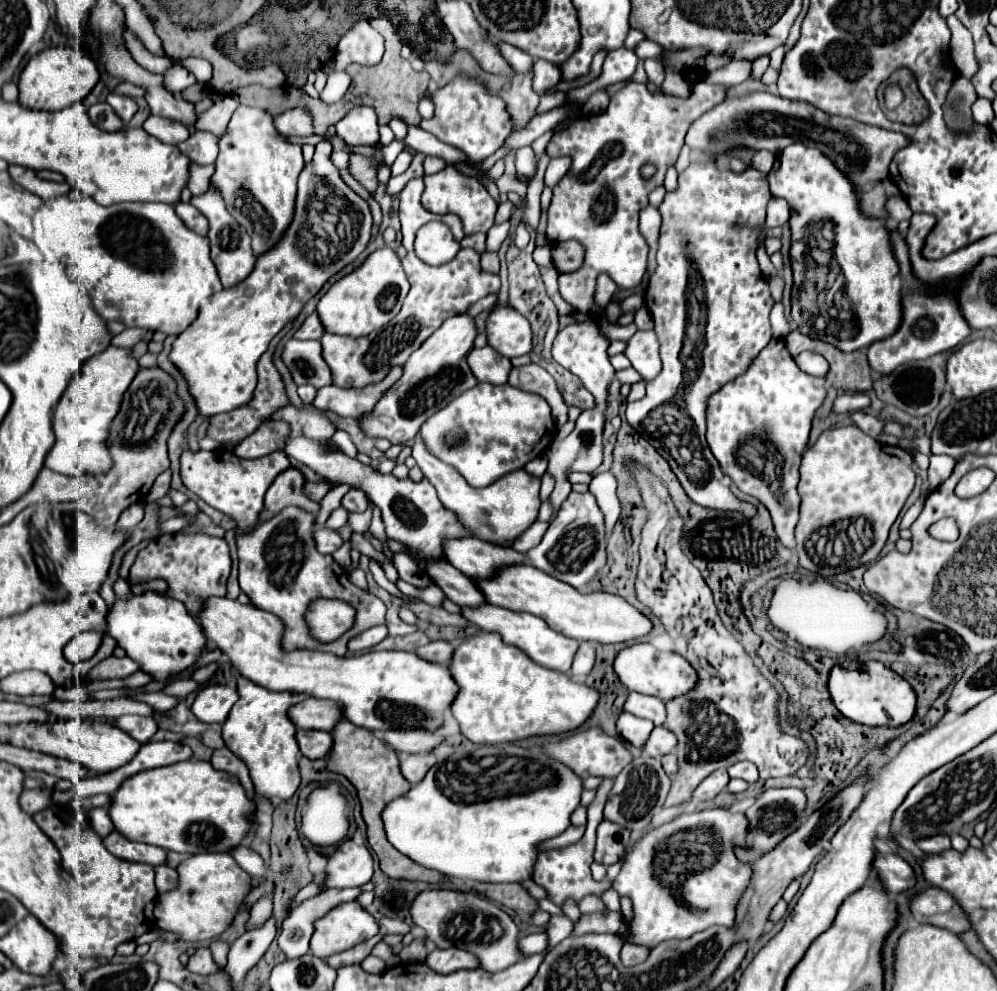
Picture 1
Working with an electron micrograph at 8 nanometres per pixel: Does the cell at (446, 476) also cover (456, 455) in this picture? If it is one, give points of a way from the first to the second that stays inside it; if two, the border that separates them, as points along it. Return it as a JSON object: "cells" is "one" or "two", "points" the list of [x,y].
{"cells":"two","points":[[422,436],[431,454],[437,455],[438,459],[441,459],[444,463],[454,466],[472,487],[485,487]]}

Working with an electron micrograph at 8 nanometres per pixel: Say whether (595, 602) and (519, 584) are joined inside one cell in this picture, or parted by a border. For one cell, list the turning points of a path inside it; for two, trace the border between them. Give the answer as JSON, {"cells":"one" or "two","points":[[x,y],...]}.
{"cells":"one","points":[[557,597]]}

